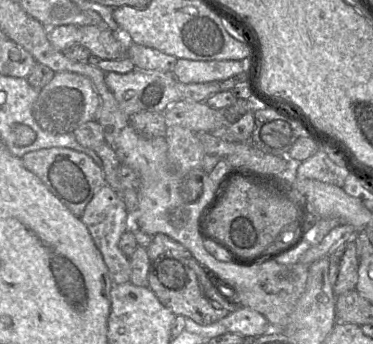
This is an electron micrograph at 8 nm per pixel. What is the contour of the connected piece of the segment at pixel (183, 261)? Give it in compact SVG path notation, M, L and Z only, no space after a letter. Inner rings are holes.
M158 233L152 237L146 250L150 260L148 287L175 316L182 315L200 325L210 325L239 306L235 301L235 295L232 298L232 294L228 292L231 286L210 273L177 241Z

